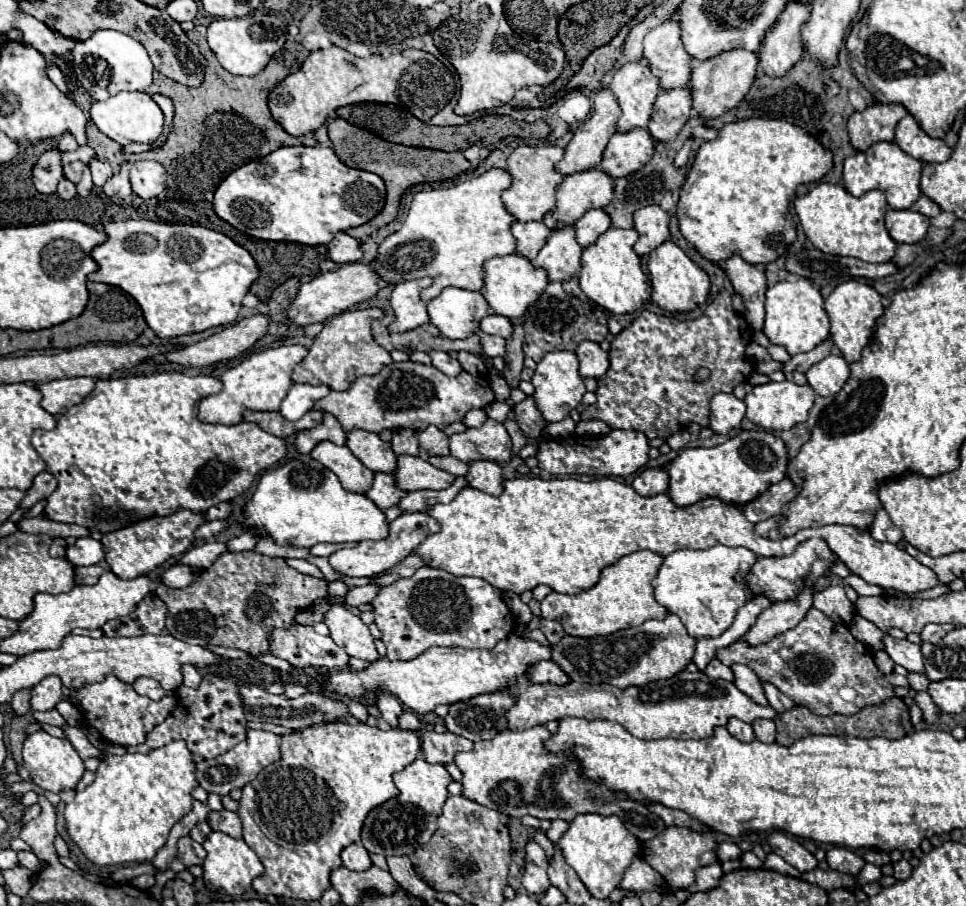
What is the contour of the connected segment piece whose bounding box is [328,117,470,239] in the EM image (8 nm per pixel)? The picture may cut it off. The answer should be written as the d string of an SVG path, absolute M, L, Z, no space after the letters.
M336 117L330 121L328 125L328 135L332 139L334 151L338 155L338 159L354 169L364 169L370 173L376 173L384 179L386 183L386 205L384 209L368 223L360 225L360 227L352 227L346 233L360 239L364 235L370 235L374 231L378 231L380 227L392 223L398 215L398 205L400 205L400 197L404 195L404 191L412 185L418 183L432 183L432 181L444 181L450 177L456 177L460 173L464 173L466 169L470 169L468 159L464 157L462 151L454 151L454 153L446 153L446 151L434 151L434 149L420 149L420 147L404 147L404 145L396 145L396 143L384 143L384 139L380 139L378 135L360 129L352 123L348 123L342 117Z

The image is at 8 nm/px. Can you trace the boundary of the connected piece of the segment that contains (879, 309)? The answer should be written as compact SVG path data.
M856 279L844 281L840 283L824 301L824 309L828 313L830 319L830 339L834 341L834 345L842 351L842 357L848 363L860 361L860 351L872 341L874 335L874 323L876 319L884 313L880 295L876 293L876 289L872 289L866 283L860 283Z

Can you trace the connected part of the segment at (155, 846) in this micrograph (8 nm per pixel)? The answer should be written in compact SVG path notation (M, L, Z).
M66 724L62 727L66 731L66 737L74 745L74 749L82 760L90 757L100 757L102 763L96 771L96 779L92 785L88 785L84 791L76 791L74 799L66 803L64 807L64 819L66 819L66 831L70 839L80 847L86 859L90 859L96 865L118 865L118 863L150 863L156 855L156 851L166 843L168 831L176 821L180 821L190 809L192 809L192 797L190 791L198 787L196 775L194 775L194 761L192 753L188 751L184 741L172 741L164 747L152 749L150 753L126 753L122 757L118 755L104 755L104 751L88 743L86 734L78 726Z

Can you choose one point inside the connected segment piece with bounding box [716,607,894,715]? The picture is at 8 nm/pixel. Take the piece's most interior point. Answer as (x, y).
(818, 663)

